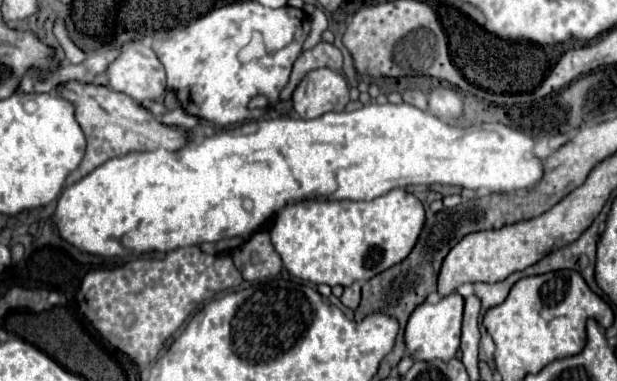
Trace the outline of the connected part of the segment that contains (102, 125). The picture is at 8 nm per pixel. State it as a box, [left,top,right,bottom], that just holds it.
[60,81,188,185]

